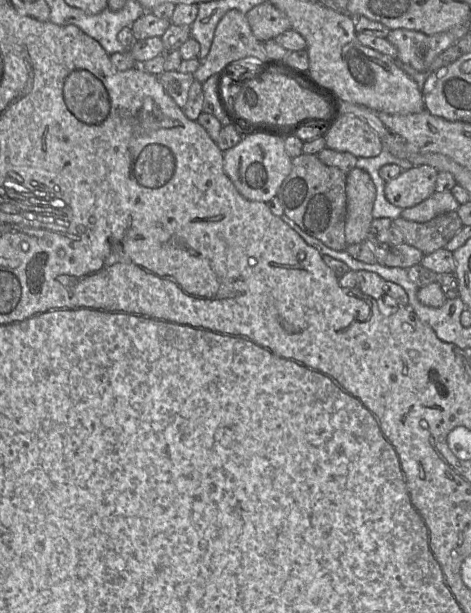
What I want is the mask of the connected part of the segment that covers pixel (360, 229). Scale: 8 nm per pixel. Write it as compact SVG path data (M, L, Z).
M353 168L346 176L347 246L367 241L370 236L372 210L376 199L376 187L370 175L363 169Z

